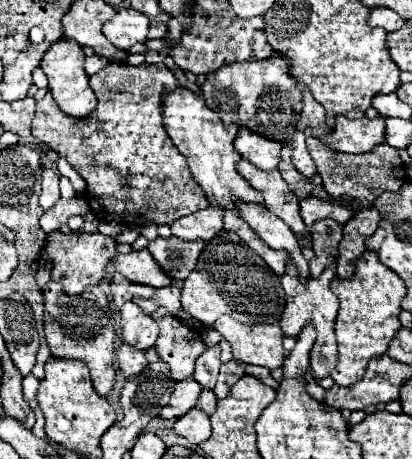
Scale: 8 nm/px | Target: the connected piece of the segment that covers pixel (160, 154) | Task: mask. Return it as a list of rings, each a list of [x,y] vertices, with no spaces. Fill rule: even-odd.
[[[111,62],[109,66],[105,66],[101,72],[93,74],[89,78],[89,84],[99,100],[95,112],[91,116],[87,116],[87,120],[71,120],[69,116],[63,116],[63,112],[60,110],[59,106],[55,104],[55,100],[51,98],[51,94],[47,92],[47,96],[43,100],[37,102],[37,112],[35,112],[35,118],[33,118],[33,124],[31,124],[31,134],[37,138],[37,142],[45,142],[51,150],[55,150],[61,158],[67,158],[67,162],[79,172],[79,176],[85,178],[87,182],[87,202],[93,210],[93,214],[101,220],[115,220],[119,224],[171,224],[175,222],[177,218],[181,216],[187,216],[187,214],[193,214],[201,208],[207,208],[207,198],[203,196],[203,190],[199,188],[199,184],[195,184],[195,180],[191,178],[191,172],[187,168],[187,162],[185,162],[185,156],[175,148],[175,144],[171,142],[169,134],[165,132],[165,126],[163,126],[163,94],[171,92],[175,88],[177,78],[175,74],[167,68],[167,66],[155,66],[155,64],[141,64],[141,66],[129,66],[129,64],[117,64],[117,62]]]

